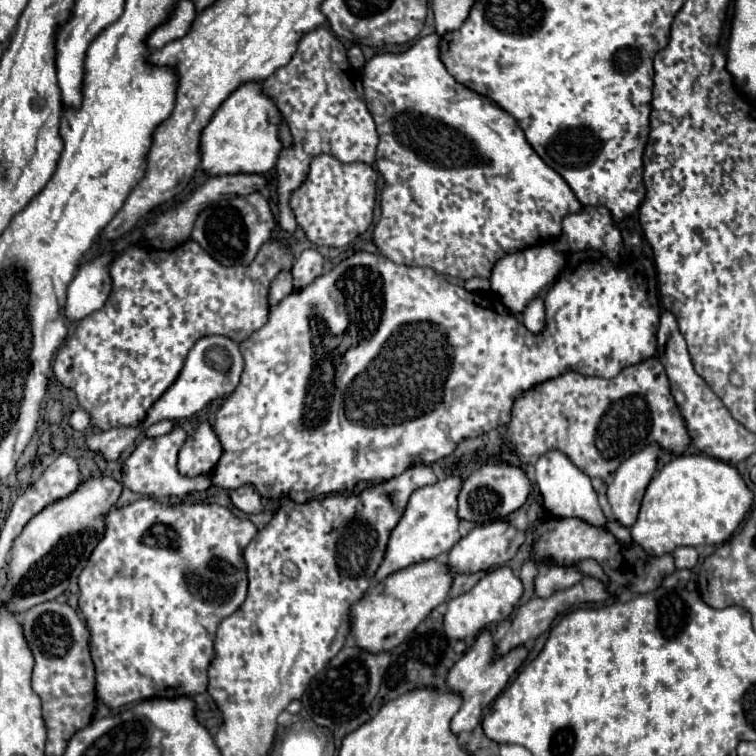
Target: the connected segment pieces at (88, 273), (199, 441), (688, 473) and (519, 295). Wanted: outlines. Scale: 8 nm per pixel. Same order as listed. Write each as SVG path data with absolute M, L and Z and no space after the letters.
M103 253L77 271L67 287L67 321L81 321L103 307L107 293L111 293L111 277L107 277L107 261L111 261L111 257L111 253Z
M205 421L199 425L195 435L191 435L183 449L179 451L179 471L187 477L195 477L199 473L211 473L221 457L221 443Z
M679 455L647 485L631 537L653 557L671 553L681 545L721 545L741 525L751 503L753 493L733 465L707 455Z
M541 245L541 247L529 247L517 253L511 253L507 257L503 257L493 273L491 273L491 291L495 291L503 305L513 313L519 315L525 311L525 307L543 291L547 289L551 283L555 283L555 279L559 277L561 269L565 265L565 255L559 253L553 245Z

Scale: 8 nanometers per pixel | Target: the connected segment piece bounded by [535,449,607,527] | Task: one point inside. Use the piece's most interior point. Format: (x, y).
(567, 492)

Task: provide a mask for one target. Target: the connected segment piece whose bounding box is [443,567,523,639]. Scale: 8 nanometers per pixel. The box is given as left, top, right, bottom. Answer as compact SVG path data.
M499 567L499 569L489 571L483 579L479 579L479 583L471 591L449 601L449 609L443 619L445 635L449 639L477 637L479 631L485 629L487 625L505 621L511 615L515 603L521 599L521 595L523 595L523 585L521 585L519 577L515 577L515 573L509 567Z

